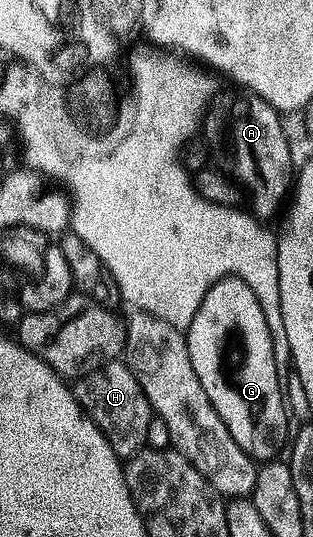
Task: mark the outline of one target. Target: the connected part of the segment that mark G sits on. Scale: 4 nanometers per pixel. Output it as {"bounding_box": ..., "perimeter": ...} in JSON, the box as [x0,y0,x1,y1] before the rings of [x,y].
{"bounding_box":[187,279,291,462],"perimeter":[[[218,279],[203,306],[199,306],[199,314],[195,314],[195,322],[187,330],[187,339],[191,366],[195,366],[195,374],[199,374],[199,382],[203,382],[207,398],[211,398],[211,406],[219,410],[219,418],[231,430],[231,438],[258,462],[278,459],[281,447],[284,444],[286,447],[291,436],[291,416],[276,373],[271,332],[255,290],[242,280]]]}

